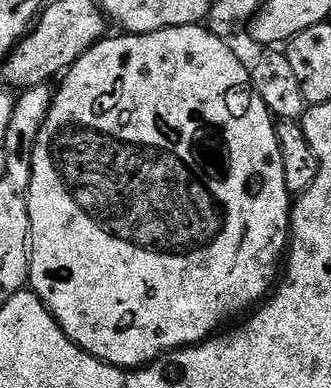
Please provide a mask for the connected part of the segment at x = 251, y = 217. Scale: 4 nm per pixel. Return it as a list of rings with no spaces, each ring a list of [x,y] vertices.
[[[198,24],[198,25],[192,25],[192,26],[179,26],[179,27],[171,27],[171,28],[167,28],[167,29],[166,29],[166,30],[160,30],[160,31],[159,31],[159,32],[151,32],[151,33],[150,33],[150,34],[125,34],[125,35],[124,35],[124,37],[122,37],[122,39],[123,39],[123,40],[122,40],[122,42],[120,42],[120,40],[119,40],[119,39],[117,39],[117,38],[112,38],[112,36],[106,36],[106,37],[104,37],[104,38],[102,38],[102,39],[101,39],[101,41],[100,41],[100,42],[97,42],[97,43],[95,43],[95,45],[93,45],[93,47],[91,47],[91,49],[90,49],[90,50],[88,50],[88,52],[86,52],[86,53],[85,53],[85,54],[84,54],[84,55],[83,55],[83,56],[79,56],[79,57],[78,57],[78,58],[77,58],[77,62],[76,62],[76,64],[75,64],[75,65],[74,65],[74,66],[71,66],[71,67],[69,67],[69,69],[68,69],[68,70],[66,70],[66,71],[65,71],[65,73],[64,73],[64,75],[63,75],[63,77],[62,77],[62,78],[61,78],[61,79],[60,79],[60,82],[61,82],[61,81],[62,81],[62,82],[61,82],[61,87],[60,87],[60,86],[59,86],[59,85],[58,85],[58,86],[57,86],[57,87],[56,87],[56,90],[55,90],[55,93],[54,93],[54,96],[53,96],[53,101],[52,101],[52,102],[50,102],[50,104],[49,104],[49,109],[48,109],[48,110],[46,110],[46,112],[45,112],[45,119],[43,119],[43,120],[42,120],[42,122],[41,122],[41,130],[40,130],[40,132],[38,132],[38,134],[37,134],[37,139],[36,139],[36,140],[35,140],[35,148],[34,148],[34,149],[33,149],[33,163],[32,163],[32,164],[31,164],[31,184],[30,184],[30,185],[29,185],[29,280],[28,280],[28,285],[29,285],[29,286],[30,286],[30,287],[31,287],[31,289],[32,289],[32,291],[33,291],[33,293],[35,293],[35,294],[37,294],[37,295],[38,295],[38,296],[39,296],[39,300],[40,300],[40,301],[41,301],[41,302],[42,302],[42,304],[43,304],[43,305],[44,305],[44,306],[45,306],[45,307],[47,307],[47,308],[48,308],[48,309],[49,309],[49,310],[50,310],[50,312],[51,312],[51,313],[52,313],[52,314],[53,314],[53,318],[54,318],[54,320],[55,320],[55,321],[57,321],[57,323],[59,323],[59,324],[60,324],[60,326],[61,326],[61,330],[62,330],[62,332],[63,332],[63,333],[64,333],[64,334],[66,334],[66,335],[67,335],[67,336],[68,336],[68,337],[69,337],[69,339],[70,339],[70,340],[71,340],[71,341],[72,341],[72,342],[73,342],[73,343],[74,343],[74,344],[76,344],[76,346],[78,346],[78,347],[79,347],[79,348],[83,348],[83,349],[84,349],[84,350],[86,350],[86,351],[87,351],[87,352],[88,352],[88,353],[89,353],[89,354],[90,354],[90,355],[91,355],[91,356],[95,356],[95,357],[96,357],[96,358],[98,358],[98,359],[99,359],[99,360],[103,360],[103,361],[104,361],[104,362],[106,362],[106,363],[107,363],[107,364],[111,364],[111,365],[112,365],[112,366],[120,366],[120,367],[122,367],[122,368],[140,368],[140,367],[143,367],[143,366],[148,366],[148,365],[149,365],[149,363],[150,363],[150,362],[154,362],[154,360],[155,360],[155,359],[156,359],[156,358],[159,358],[159,357],[161,357],[161,355],[163,355],[163,354],[167,354],[167,353],[169,353],[169,351],[171,351],[171,350],[182,350],[182,349],[183,349],[183,348],[184,348],[184,347],[185,347],[185,346],[195,346],[195,345],[197,345],[197,343],[199,343],[199,342],[204,342],[204,341],[205,341],[205,339],[206,339],[206,338],[212,338],[212,337],[214,337],[214,335],[216,335],[216,334],[217,334],[217,333],[218,333],[218,331],[220,331],[220,330],[221,330],[221,329],[222,329],[222,327],[221,327],[221,328],[220,328],[220,326],[221,326],[221,325],[223,325],[223,324],[224,324],[224,322],[225,322],[225,321],[227,321],[227,320],[228,320],[228,318],[233,318],[233,317],[235,317],[235,316],[236,316],[236,314],[237,314],[237,313],[239,313],[239,312],[240,312],[240,310],[245,310],[245,309],[247,309],[247,310],[246,310],[246,311],[248,311],[248,310],[249,310],[249,309],[250,309],[250,308],[253,308],[253,307],[256,307],[256,306],[257,306],[257,305],[258,305],[258,303],[260,303],[260,302],[261,302],[261,301],[262,301],[262,299],[264,299],[264,298],[265,298],[265,297],[266,297],[266,295],[268,295],[268,294],[269,294],[269,293],[270,293],[270,291],[272,291],[272,290],[273,290],[273,289],[274,289],[274,286],[275,286],[275,279],[276,279],[276,278],[277,278],[277,277],[278,277],[278,274],[279,274],[279,271],[280,271],[280,270],[281,270],[281,269],[282,269],[282,266],[283,266],[283,259],[284,259],[284,258],[285,258],[285,257],[286,257],[286,254],[287,254],[287,247],[288,247],[288,244],[289,244],[289,235],[290,235],[290,232],[289,232],[289,219],[290,219],[290,217],[291,217],[291,195],[290,195],[290,192],[289,192],[289,189],[288,189],[288,188],[287,188],[287,180],[283,180],[283,156],[279,156],[279,140],[278,140],[278,139],[277,139],[277,127],[276,127],[276,125],[275,125],[275,119],[274,119],[274,117],[273,117],[273,115],[272,115],[272,114],[270,114],[270,113],[269,113],[269,109],[268,109],[268,108],[267,108],[267,104],[263,104],[263,100],[259,100],[259,96],[258,96],[258,95],[257,95],[257,93],[256,93],[256,92],[255,92],[255,88],[254,88],[254,87],[253,87],[253,86],[252,86],[252,85],[251,85],[251,84],[250,84],[250,82],[249,82],[249,66],[248,66],[248,65],[246,65],[246,63],[244,63],[244,64],[243,64],[243,63],[241,63],[241,58],[240,58],[240,56],[239,56],[239,55],[237,55],[237,54],[236,54],[236,52],[235,52],[235,51],[233,51],[233,50],[232,50],[232,48],[231,48],[231,47],[229,47],[229,45],[230,45],[230,43],[229,43],[229,42],[228,42],[228,41],[226,41],[226,39],[224,39],[224,38],[220,38],[220,37],[219,37],[219,36],[215,36],[215,35],[214,35],[214,34],[213,34],[213,33],[212,33],[212,32],[210,32],[210,30],[209,30],[209,29],[208,29],[208,28],[206,28],[206,27],[205,27],[205,26],[204,26],[204,25],[201,25],[201,24]]]

